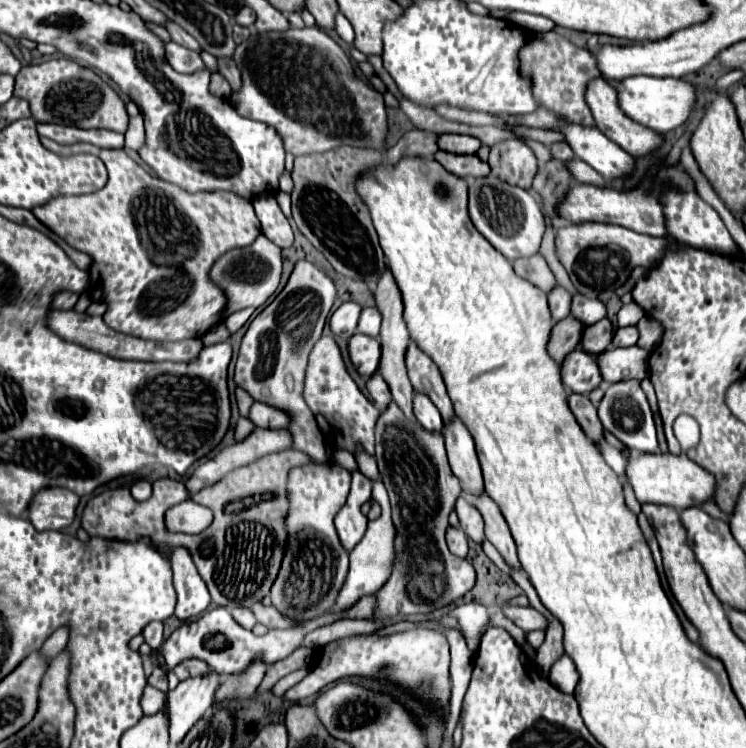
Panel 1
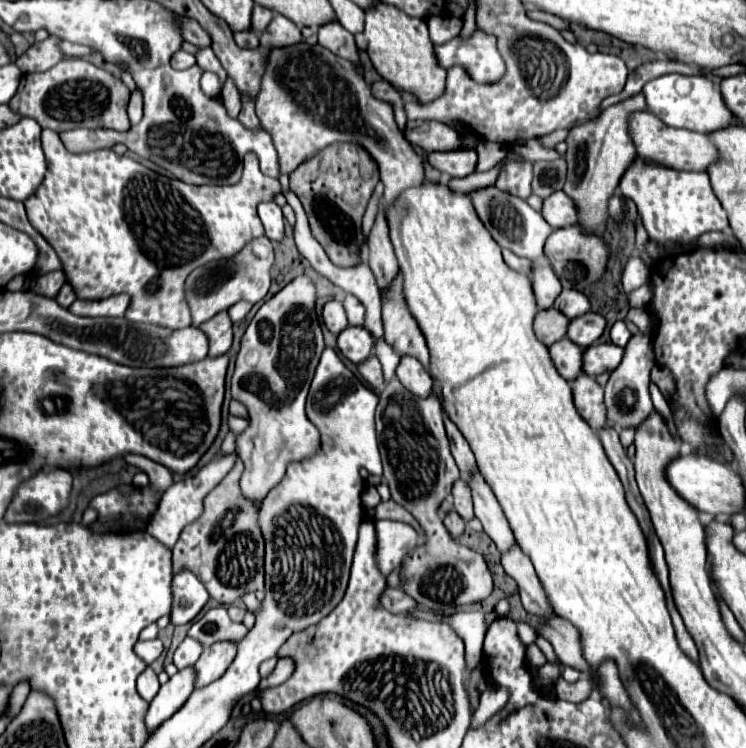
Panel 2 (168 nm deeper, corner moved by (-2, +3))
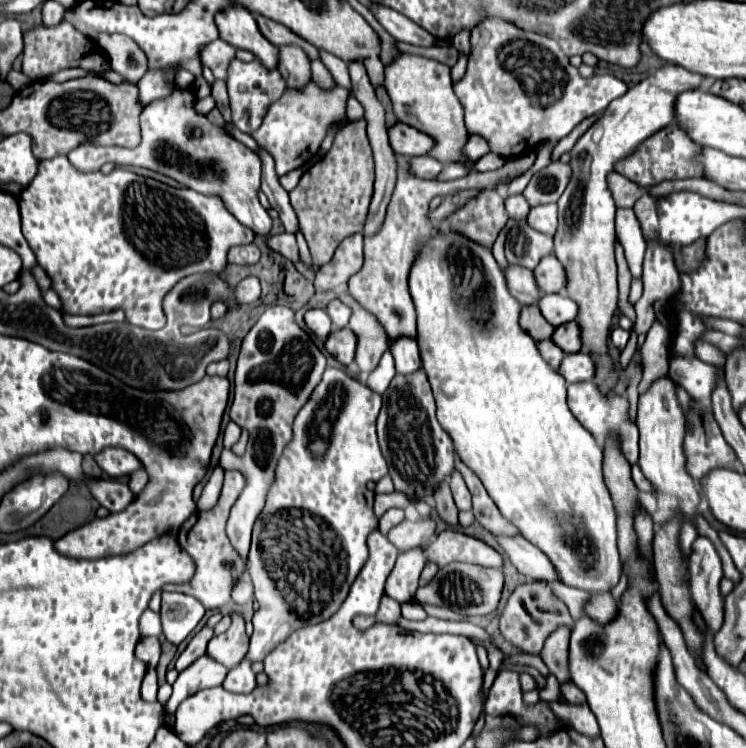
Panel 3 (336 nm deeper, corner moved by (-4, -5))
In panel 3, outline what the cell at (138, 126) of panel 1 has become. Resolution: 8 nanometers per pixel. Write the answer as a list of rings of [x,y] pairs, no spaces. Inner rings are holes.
[[[148,70],[138,82],[138,90],[142,104],[150,104],[154,100],[166,98],[174,90],[174,74],[164,70]]]

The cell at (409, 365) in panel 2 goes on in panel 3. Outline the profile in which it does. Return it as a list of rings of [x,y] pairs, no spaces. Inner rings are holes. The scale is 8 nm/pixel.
[[[398,336],[392,340],[390,352],[396,360],[396,370],[400,374],[412,374],[412,370],[420,368],[420,354],[418,354],[418,344],[410,336]]]

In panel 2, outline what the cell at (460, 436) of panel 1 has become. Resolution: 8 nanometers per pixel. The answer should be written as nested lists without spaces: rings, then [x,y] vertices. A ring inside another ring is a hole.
[[[474,470],[468,478],[466,478],[470,490],[472,490],[472,500],[474,500],[474,514],[476,518],[482,522],[484,532],[496,542],[498,550],[506,550],[510,548],[510,544],[514,544],[514,534],[498,506],[498,500],[492,492],[492,488],[488,486],[488,482],[482,478],[482,474],[478,470]]]

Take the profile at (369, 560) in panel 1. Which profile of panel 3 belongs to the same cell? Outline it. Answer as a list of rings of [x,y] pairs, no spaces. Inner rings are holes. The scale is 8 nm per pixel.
[[[426,516],[418,522],[412,522],[412,520],[400,522],[396,528],[390,530],[388,540],[398,548],[398,552],[404,552],[404,550],[428,544],[434,532],[436,532],[436,522],[430,516]]]

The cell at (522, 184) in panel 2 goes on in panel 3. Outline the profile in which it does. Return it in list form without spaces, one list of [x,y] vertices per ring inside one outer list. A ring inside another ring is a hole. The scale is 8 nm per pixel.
[[[522,194],[506,198],[506,212],[512,220],[526,220],[528,210],[530,210],[530,206]]]

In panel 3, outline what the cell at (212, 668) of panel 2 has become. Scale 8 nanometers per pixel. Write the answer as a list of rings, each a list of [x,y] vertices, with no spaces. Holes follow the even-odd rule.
[[[232,612],[230,616],[232,616],[230,628],[208,642],[208,654],[216,658],[220,664],[224,664],[226,668],[234,668],[236,664],[240,664],[248,652],[248,636],[244,632],[244,618],[238,612]]]

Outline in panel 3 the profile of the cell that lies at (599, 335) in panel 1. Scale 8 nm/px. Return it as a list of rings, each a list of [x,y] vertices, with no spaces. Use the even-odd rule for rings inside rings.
[[[574,320],[560,324],[552,334],[552,342],[556,346],[560,346],[566,354],[578,352],[580,350],[580,328],[578,328],[578,324]]]

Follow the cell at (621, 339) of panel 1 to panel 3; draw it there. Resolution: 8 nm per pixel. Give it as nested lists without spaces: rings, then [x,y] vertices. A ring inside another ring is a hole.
[[[618,326],[618,328],[614,328],[614,330],[612,330],[612,334],[610,334],[610,340],[612,340],[612,344],[614,344],[616,348],[620,348],[620,350],[624,350],[624,346],[626,346],[628,338],[630,338],[630,332],[622,330],[620,326]]]

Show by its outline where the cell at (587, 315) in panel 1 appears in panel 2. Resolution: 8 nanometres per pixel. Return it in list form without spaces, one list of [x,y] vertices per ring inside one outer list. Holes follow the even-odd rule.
[[[562,290],[562,294],[558,296],[558,302],[554,306],[558,310],[562,310],[562,314],[566,314],[568,318],[578,318],[578,316],[590,312],[590,300],[578,290]]]

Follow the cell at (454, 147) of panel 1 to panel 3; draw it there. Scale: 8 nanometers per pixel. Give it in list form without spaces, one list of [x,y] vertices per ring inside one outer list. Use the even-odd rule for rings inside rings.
[[[402,122],[390,126],[388,136],[390,136],[392,150],[402,156],[422,156],[428,154],[428,150],[432,148],[432,138]]]

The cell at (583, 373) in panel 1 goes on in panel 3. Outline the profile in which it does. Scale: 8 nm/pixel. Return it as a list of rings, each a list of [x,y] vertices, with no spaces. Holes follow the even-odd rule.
[[[540,340],[540,342],[536,342],[536,346],[538,346],[540,356],[542,356],[554,370],[558,370],[558,366],[560,366],[560,362],[562,362],[562,358],[564,358],[564,352],[562,352],[552,340]]]

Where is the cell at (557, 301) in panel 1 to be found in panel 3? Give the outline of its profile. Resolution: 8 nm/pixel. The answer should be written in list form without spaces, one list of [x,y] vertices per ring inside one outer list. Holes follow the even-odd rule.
[[[508,264],[504,270],[504,278],[508,284],[510,294],[524,306],[536,304],[540,298],[540,290],[536,290],[536,282],[532,282],[532,272],[524,270],[522,266]]]

